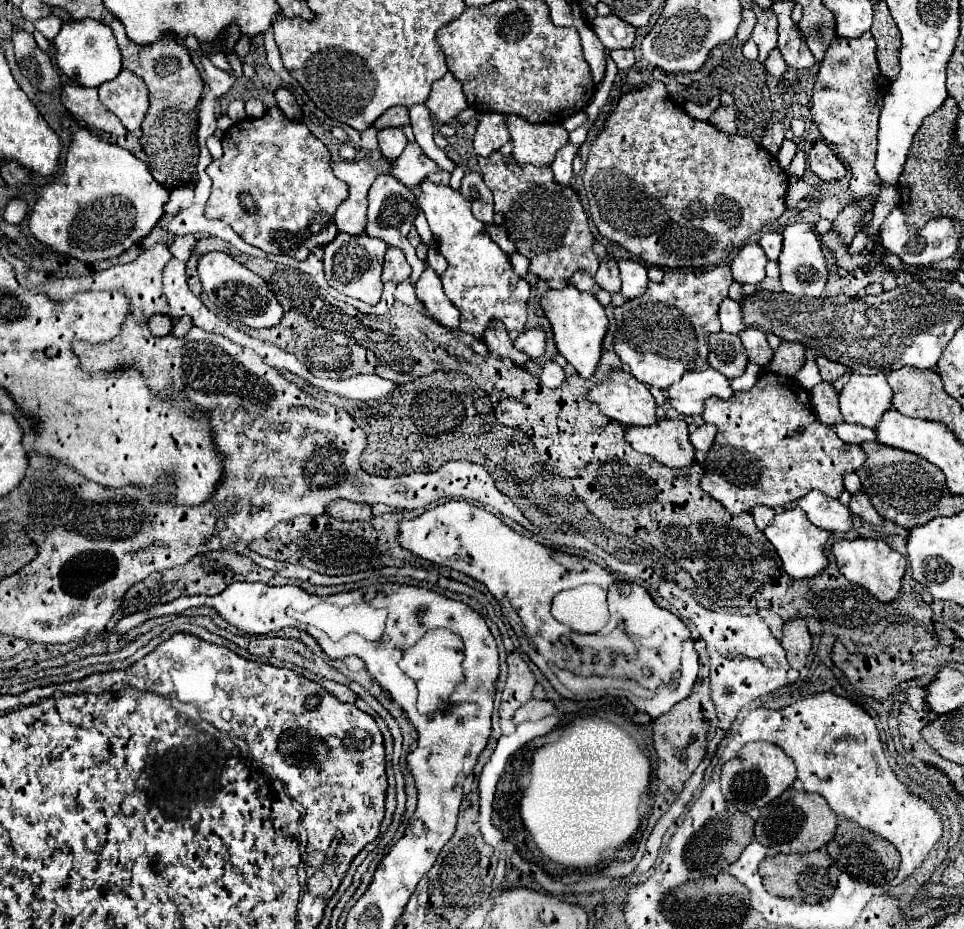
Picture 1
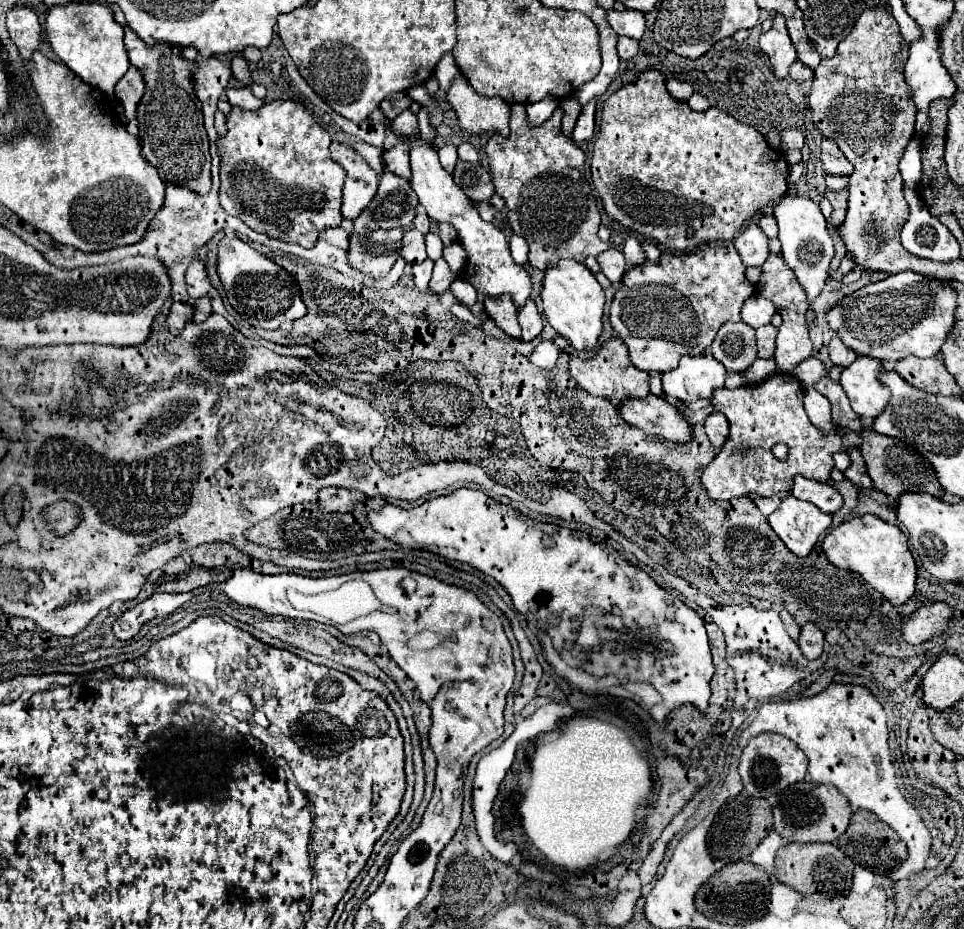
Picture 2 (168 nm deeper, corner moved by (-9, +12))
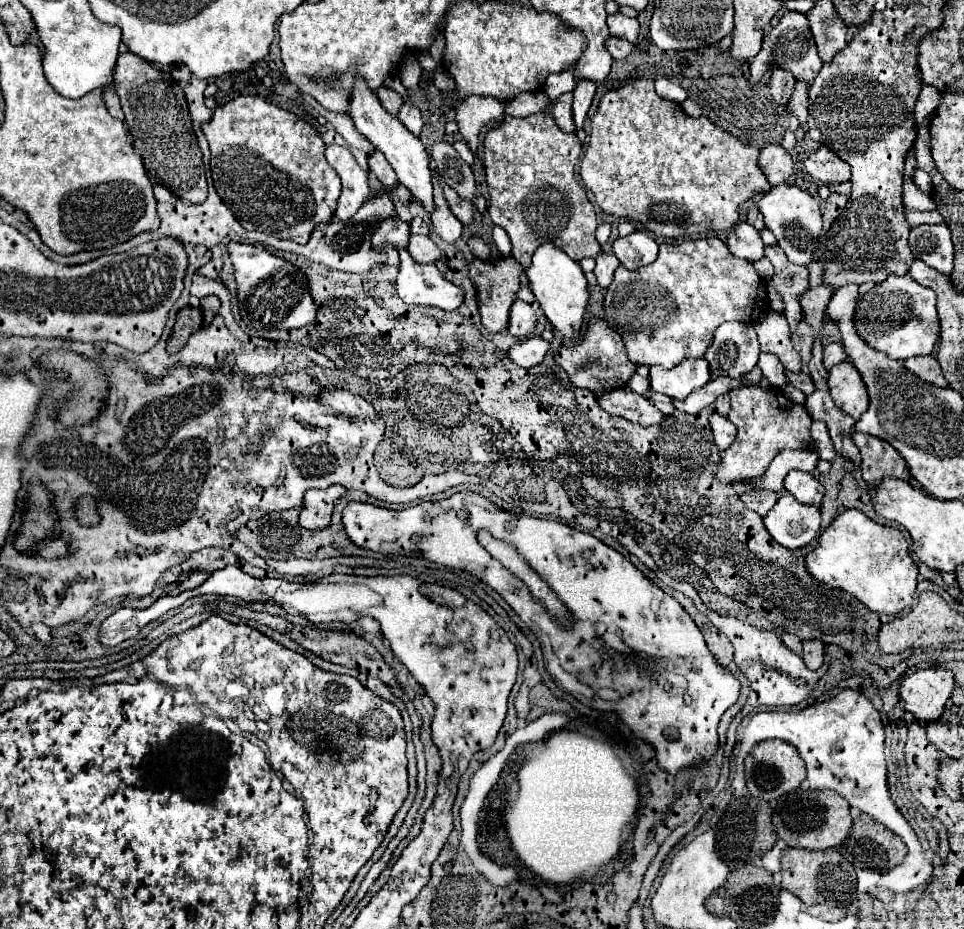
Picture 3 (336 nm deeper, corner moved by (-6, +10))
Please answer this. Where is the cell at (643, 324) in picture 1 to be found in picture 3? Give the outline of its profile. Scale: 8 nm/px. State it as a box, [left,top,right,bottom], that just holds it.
[605,238,767,368]

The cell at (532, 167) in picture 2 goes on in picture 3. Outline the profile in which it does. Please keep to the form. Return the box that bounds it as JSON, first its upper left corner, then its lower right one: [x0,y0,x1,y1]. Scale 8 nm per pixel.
[483,116,601,270]

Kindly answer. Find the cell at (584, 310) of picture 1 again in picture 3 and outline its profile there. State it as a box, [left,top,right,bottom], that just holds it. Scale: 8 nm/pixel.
[527,244,589,338]

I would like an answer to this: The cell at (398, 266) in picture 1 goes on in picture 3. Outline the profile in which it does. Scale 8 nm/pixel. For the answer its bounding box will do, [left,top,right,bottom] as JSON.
[407,234,443,264]

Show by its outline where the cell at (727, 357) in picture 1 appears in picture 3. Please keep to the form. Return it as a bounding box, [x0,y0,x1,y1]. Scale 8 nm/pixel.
[705,322,759,378]

